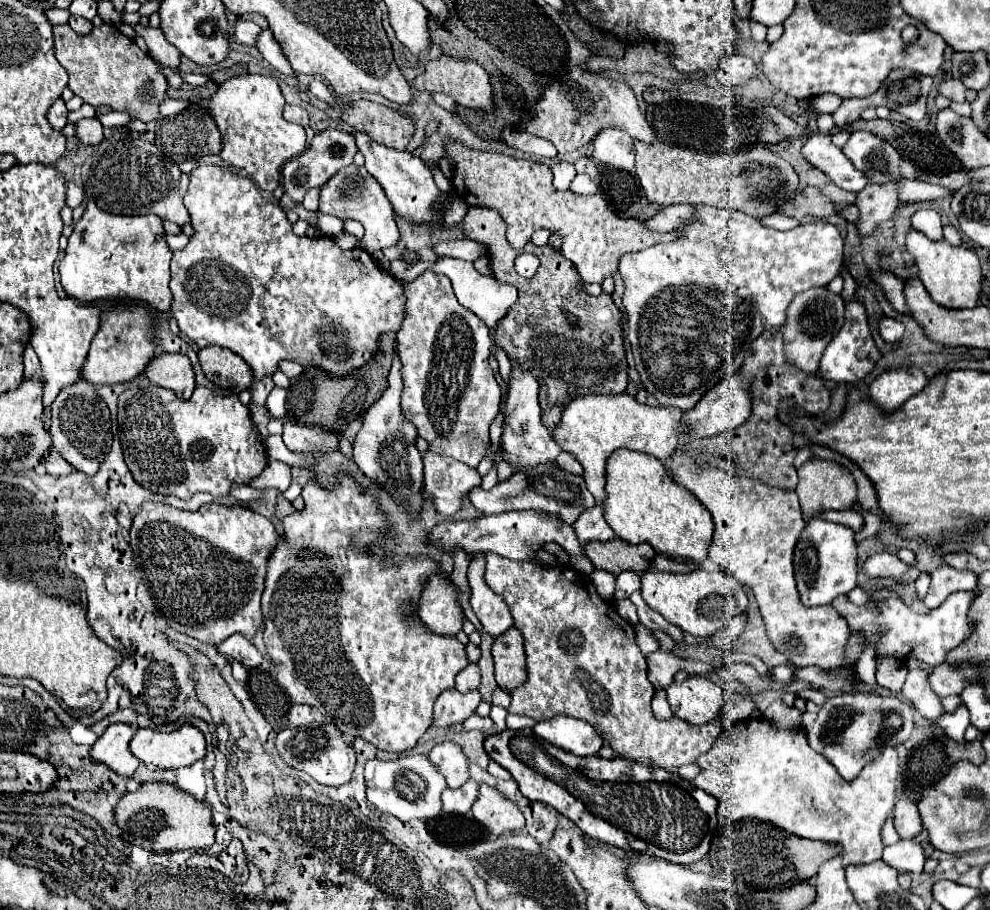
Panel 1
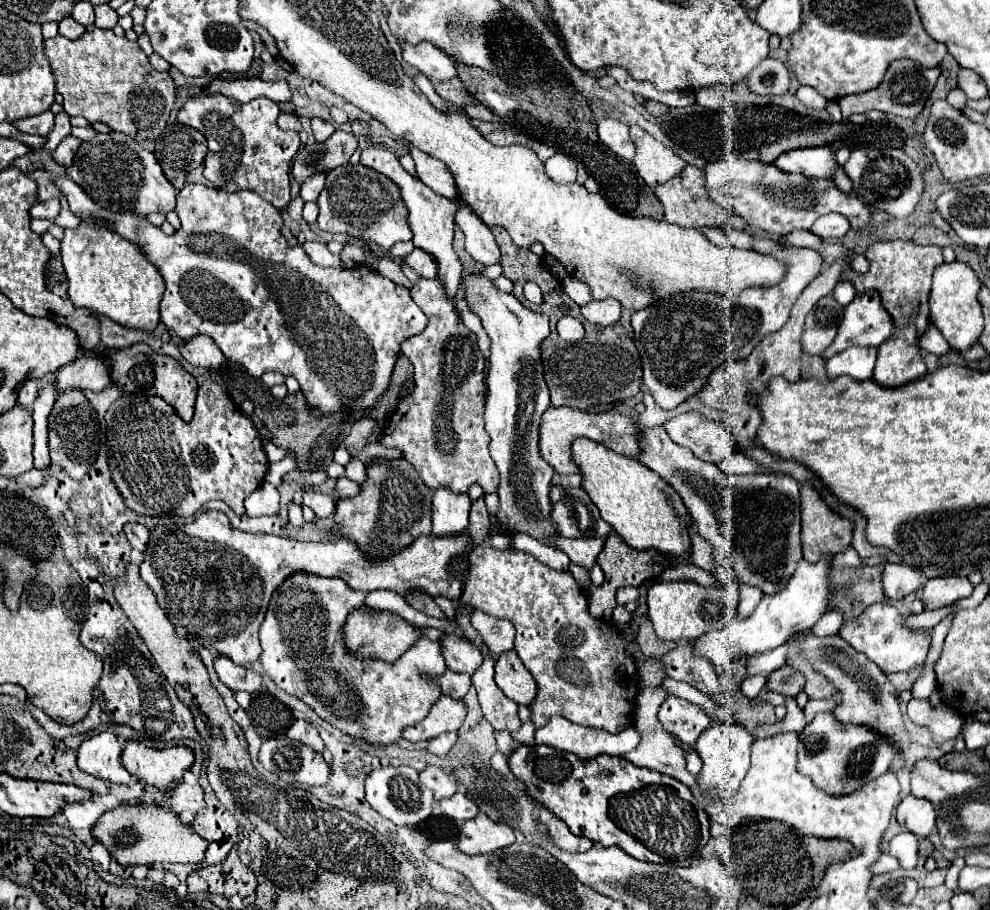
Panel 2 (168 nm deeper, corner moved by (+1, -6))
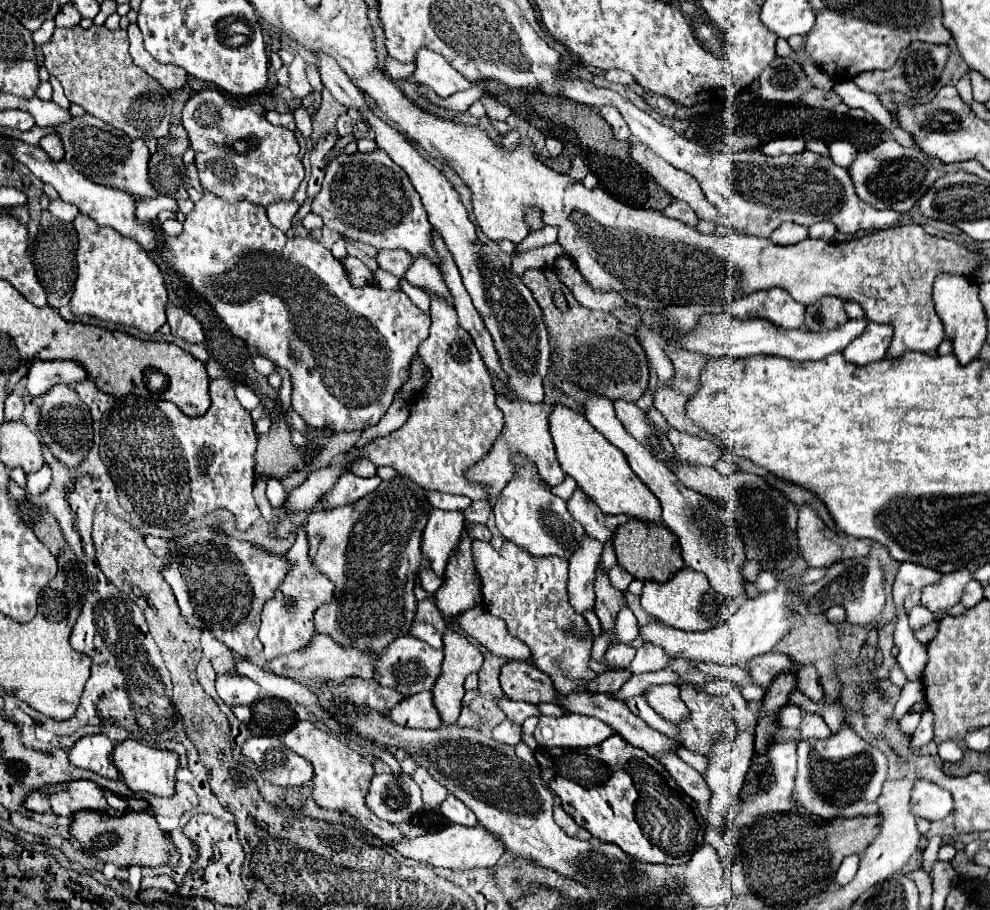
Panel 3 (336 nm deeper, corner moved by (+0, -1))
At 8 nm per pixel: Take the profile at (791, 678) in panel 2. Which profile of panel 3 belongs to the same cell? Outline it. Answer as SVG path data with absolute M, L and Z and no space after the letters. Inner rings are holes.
M767 652L765 656L755 656L749 662L749 676L753 684L767 688L779 672L787 672L793 668L793 660L787 654L777 654L777 652Z

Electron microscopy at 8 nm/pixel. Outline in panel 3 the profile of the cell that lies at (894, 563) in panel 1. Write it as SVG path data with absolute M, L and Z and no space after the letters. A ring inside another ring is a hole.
M903 562L897 572L895 584L893 584L893 600L895 600L897 608L901 610L903 598L907 594L921 590L929 584L935 584L937 580L941 580L941 574L937 570L931 570L931 568L919 566L919 564L911 564L911 562Z

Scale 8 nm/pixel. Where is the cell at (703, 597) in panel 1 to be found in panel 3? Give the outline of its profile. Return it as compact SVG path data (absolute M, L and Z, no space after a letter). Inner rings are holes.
M683 568L681 572L677 572L671 580L659 584L659 582L645 582L643 592L641 592L641 606L659 622L679 628L679 630L689 630L689 632L701 632L701 630L709 630L715 628L721 622L727 622L729 616L739 608L745 600L737 598L735 603L727 600L725 596L721 596L719 592L715 592L709 582L705 580L705 576L701 576L701 572L691 570L691 568Z

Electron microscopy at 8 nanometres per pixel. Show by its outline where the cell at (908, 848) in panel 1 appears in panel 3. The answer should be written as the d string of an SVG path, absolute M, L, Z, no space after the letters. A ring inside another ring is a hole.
M849 856L849 858L845 858L843 864L841 864L841 868L837 870L835 882L837 882L839 886L845 886L845 884L855 876L857 868L859 868L859 856Z

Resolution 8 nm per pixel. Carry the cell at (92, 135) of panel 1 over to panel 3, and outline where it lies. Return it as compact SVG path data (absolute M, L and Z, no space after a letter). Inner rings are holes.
M47 134L41 138L39 146L51 156L51 160L61 160L63 158L63 144L57 134Z

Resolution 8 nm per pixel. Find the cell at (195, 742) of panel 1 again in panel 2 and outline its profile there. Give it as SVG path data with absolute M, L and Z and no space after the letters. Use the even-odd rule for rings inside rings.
M132 739L122 751L122 765L128 769L128 773L164 791L176 787L192 763L194 751L184 745L158 751Z

